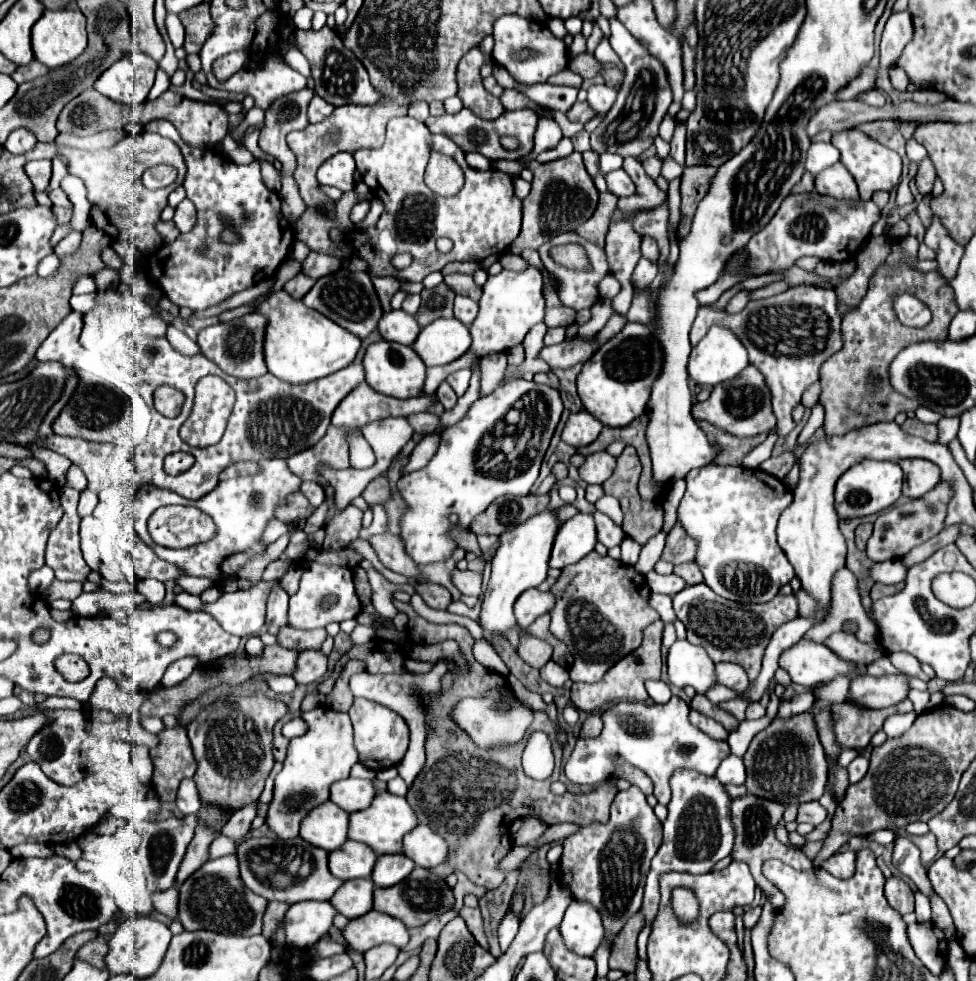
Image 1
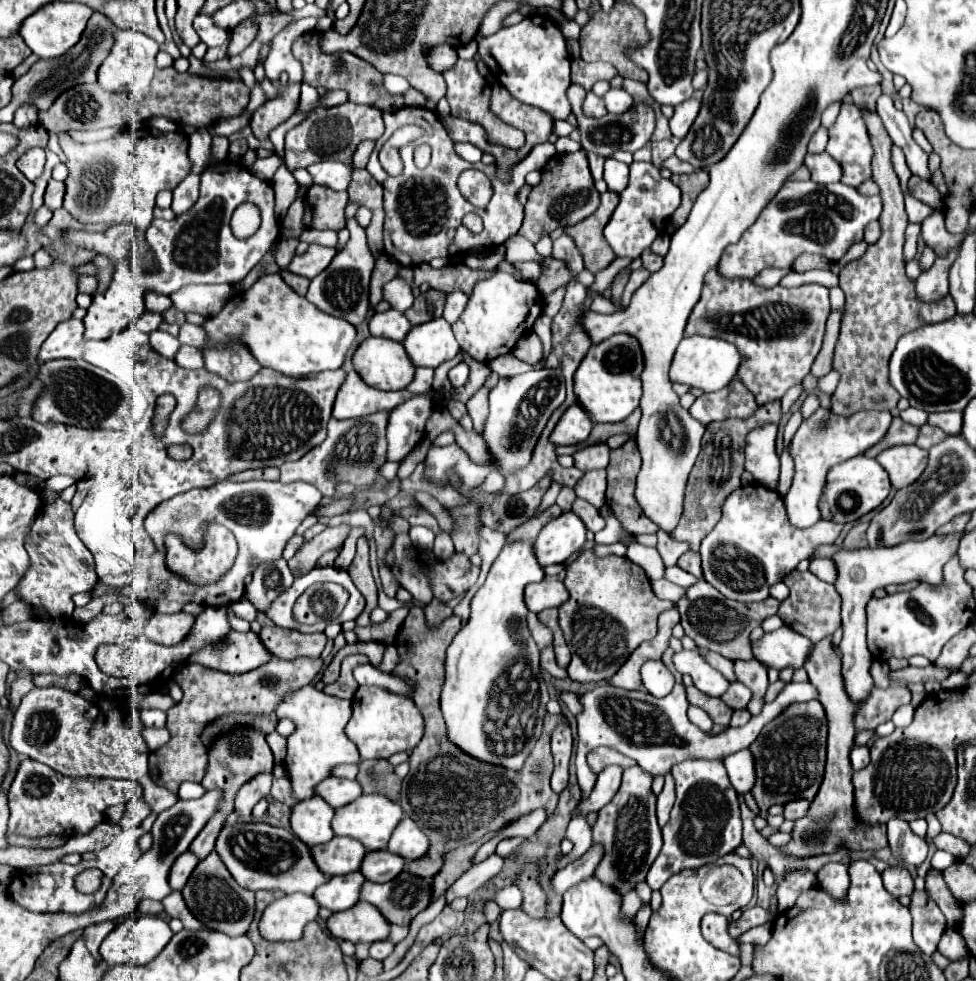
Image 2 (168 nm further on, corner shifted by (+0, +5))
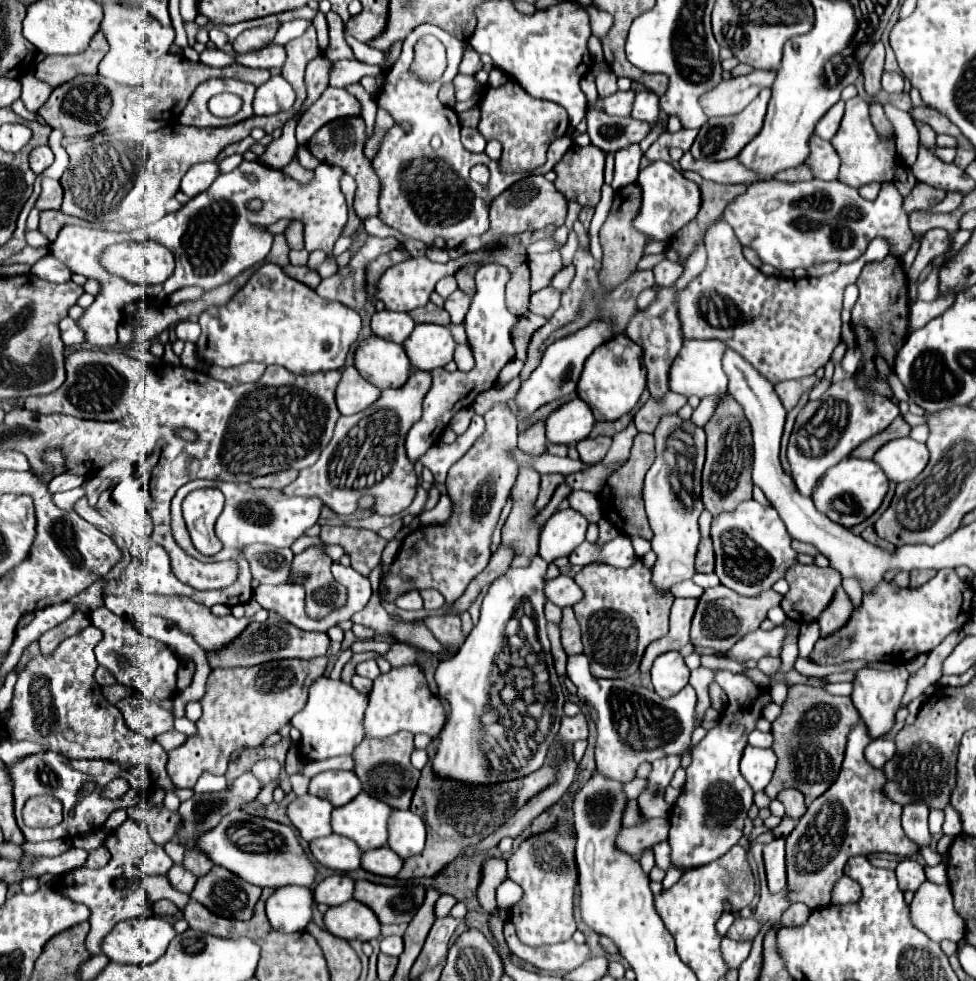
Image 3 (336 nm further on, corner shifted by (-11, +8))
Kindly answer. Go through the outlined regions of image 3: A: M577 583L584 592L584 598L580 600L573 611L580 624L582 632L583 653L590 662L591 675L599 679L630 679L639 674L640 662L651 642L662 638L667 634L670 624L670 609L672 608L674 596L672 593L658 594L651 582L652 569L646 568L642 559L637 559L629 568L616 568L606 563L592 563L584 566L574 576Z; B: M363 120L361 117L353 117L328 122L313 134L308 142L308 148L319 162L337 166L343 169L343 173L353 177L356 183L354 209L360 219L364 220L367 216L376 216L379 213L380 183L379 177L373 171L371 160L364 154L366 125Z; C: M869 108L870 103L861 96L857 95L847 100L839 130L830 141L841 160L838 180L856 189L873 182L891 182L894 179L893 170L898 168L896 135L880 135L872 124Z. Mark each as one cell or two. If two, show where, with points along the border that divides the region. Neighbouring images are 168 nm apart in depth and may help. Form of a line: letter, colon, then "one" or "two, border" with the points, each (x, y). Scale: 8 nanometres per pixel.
A: one
B: one
C: one

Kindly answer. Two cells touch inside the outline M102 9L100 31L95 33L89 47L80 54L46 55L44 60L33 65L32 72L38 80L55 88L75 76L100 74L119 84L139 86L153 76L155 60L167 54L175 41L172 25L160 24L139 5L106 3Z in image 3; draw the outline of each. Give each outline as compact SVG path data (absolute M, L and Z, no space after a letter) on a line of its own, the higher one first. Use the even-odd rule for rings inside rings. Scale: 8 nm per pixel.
M106 3L102 5L100 32L108 45L107 54L99 62L98 74L129 86L147 82L155 72L155 60L170 51L176 33L172 25L164 26L139 5Z
M98 31L80 54L46 55L41 62L33 65L32 72L38 80L47 82L53 88L72 80L75 76L98 74L99 62L107 54L108 45L103 33Z

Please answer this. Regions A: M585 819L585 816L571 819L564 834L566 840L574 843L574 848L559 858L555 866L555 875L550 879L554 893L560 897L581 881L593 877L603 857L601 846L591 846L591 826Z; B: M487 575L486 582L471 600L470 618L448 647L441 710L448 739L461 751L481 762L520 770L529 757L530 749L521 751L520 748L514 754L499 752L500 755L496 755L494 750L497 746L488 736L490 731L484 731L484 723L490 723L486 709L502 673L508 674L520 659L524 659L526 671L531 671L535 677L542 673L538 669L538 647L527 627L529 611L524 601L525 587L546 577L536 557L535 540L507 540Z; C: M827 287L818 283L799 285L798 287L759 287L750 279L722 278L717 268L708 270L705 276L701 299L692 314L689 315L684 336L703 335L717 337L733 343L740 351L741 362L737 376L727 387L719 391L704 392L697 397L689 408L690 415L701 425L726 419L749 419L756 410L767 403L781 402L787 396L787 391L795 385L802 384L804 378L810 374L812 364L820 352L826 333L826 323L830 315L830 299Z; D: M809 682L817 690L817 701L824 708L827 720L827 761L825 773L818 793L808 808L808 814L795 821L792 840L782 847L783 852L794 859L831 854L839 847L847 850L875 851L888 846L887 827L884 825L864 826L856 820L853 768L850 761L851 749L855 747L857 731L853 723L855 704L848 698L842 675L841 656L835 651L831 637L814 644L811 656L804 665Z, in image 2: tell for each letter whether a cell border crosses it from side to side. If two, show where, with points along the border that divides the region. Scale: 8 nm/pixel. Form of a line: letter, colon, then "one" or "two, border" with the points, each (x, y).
A: two, border (591, 847), (573, 860), (556, 871)
B: one
C: two, border (737, 375), (749, 390), (761, 405)
D: one

